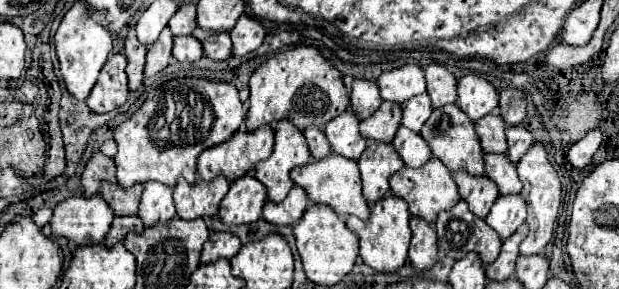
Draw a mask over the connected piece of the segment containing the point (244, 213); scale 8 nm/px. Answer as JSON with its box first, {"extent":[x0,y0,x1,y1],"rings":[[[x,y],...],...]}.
{"extent":[219,173,267,225],"rings":[[[249,173],[233,181],[227,195],[221,201],[219,219],[223,225],[243,225],[253,223],[261,217],[261,209],[267,201],[267,189]]]}

